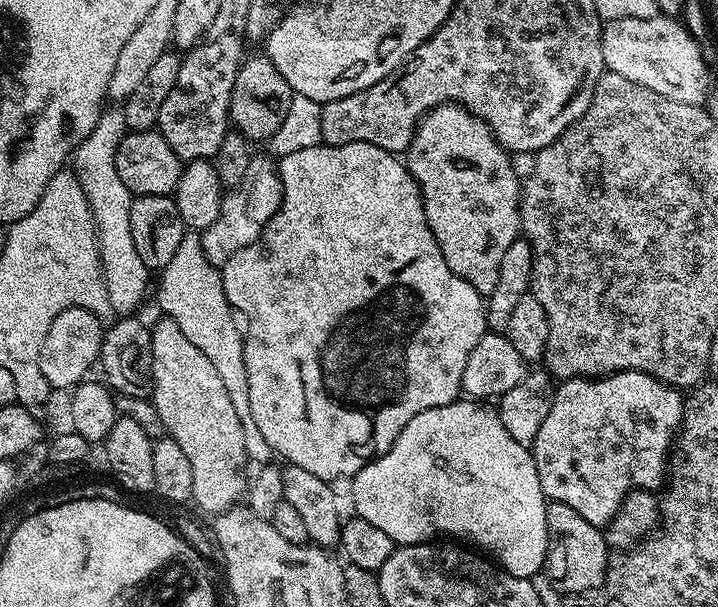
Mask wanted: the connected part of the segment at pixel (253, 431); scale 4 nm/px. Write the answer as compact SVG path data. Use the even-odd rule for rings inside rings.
M196 234L185 235L182 246L178 246L178 254L170 258L165 268L159 269L160 285L155 285L154 296L160 303L160 312L174 318L178 328L218 370L222 383L226 386L226 394L230 394L230 402L234 402L234 411L238 414L238 422L242 422L242 438L246 438L246 454L253 465L263 466L273 459L274 453L270 442L262 438L262 430L258 430L254 422L254 413L250 410L250 386L246 382L246 362L244 361L244 334L238 323L238 316L226 298L226 290L222 286L220 268L207 260L203 252L201 237Z

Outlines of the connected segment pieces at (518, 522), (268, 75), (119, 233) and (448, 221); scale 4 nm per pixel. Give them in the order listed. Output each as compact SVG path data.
M458 398L453 404L438 406L434 410L422 410L422 414L410 418L410 422L406 422L406 430L402 430L402 434L398 434L394 446L390 446L390 450L386 454L376 457L363 470L351 477L352 504L356 507L353 509L355 515L366 518L366 522L378 526L378 530L384 531L385 534L390 534L390 538L398 546L432 542L437 538L455 538L460 542L473 540L477 544L475 547L481 553L491 557L505 572L509 572L511 576L517 576L523 580L531 580L534 574L538 574L543 569L544 559L548 553L546 506L549 501L542 490L542 482L538 482L538 470L534 466L534 458L530 449L522 446L522 442L514 442L514 438L510 438L510 433L506 431L506 426L502 426L499 411L495 407L488 407L492 406L471 398Z
M249 55L240 65L238 78L234 78L234 90L228 107L231 127L243 134L249 142L271 141L278 126L282 126L286 118L286 110L290 110L293 95L292 87L286 78L282 78L282 74L278 74L278 66L274 66L268 55Z
M107 107L101 111L94 130L86 134L86 138L72 151L70 157L71 171L75 172L86 194L86 202L90 204L96 223L96 241L100 247L100 265L106 282L106 294L110 294L110 306L116 314L135 313L132 311L143 302L144 295L150 292L150 270L138 255L134 238L130 238L130 206L134 197L130 190L126 190L122 178L118 178L118 166L114 166L114 154L125 135L123 107Z
M443 104L426 113L416 127L414 138L406 153L408 172L416 179L422 202L426 210L426 222L446 258L446 266L466 278L474 290L487 297L498 282L498 265L506 254L510 242L521 235L520 231L520 189L522 181L514 174L512 157L508 149L492 136L490 126L460 104Z

